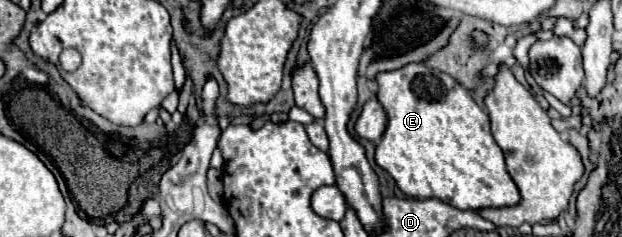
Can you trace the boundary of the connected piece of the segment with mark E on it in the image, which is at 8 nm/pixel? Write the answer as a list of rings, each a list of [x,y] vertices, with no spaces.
[[[413,62],[399,70],[377,74],[377,100],[387,114],[387,126],[375,150],[375,162],[393,176],[403,194],[421,200],[439,198],[459,210],[479,210],[489,206],[501,208],[519,202],[519,190],[505,168],[501,148],[491,136],[487,114],[457,80],[437,70],[429,72],[425,64]]]

